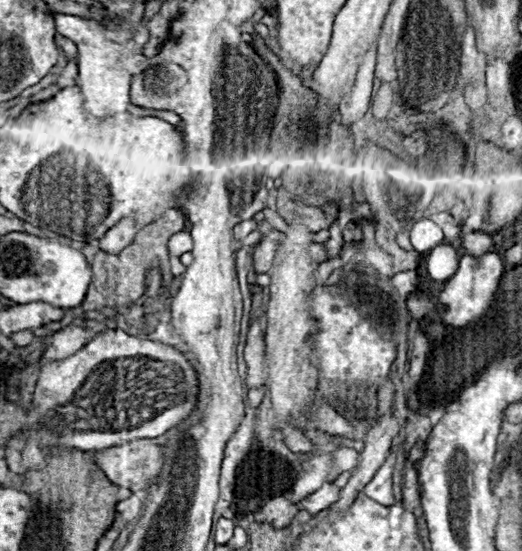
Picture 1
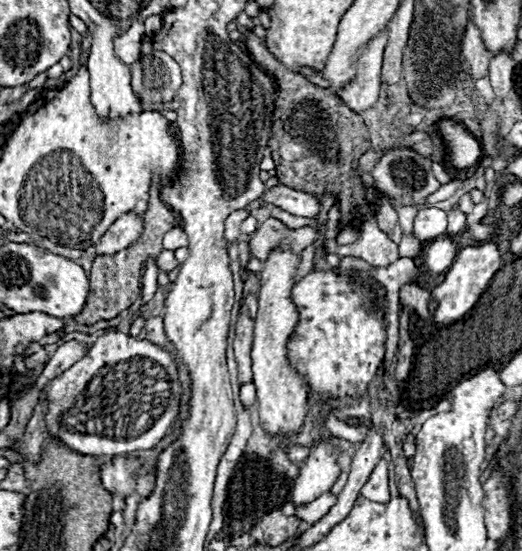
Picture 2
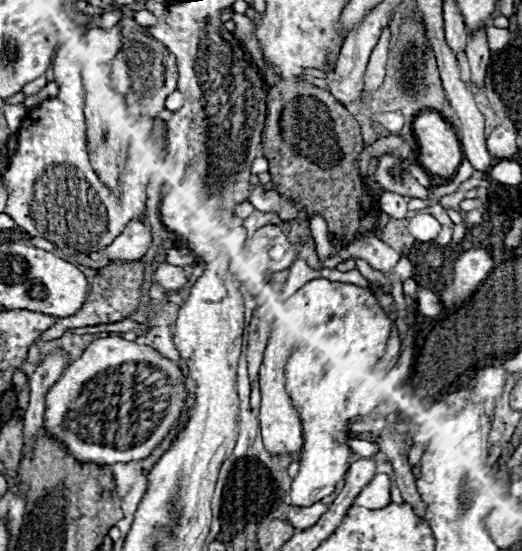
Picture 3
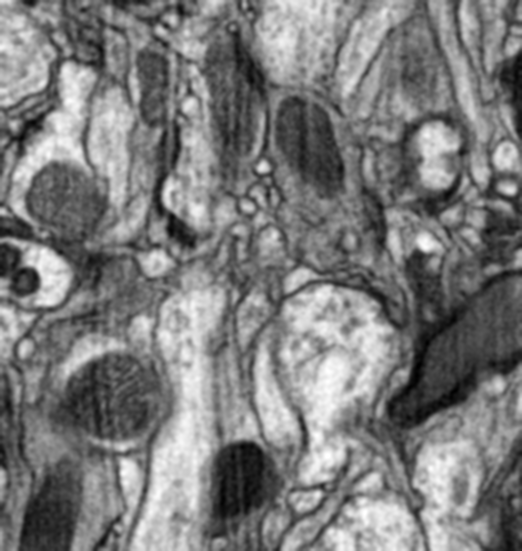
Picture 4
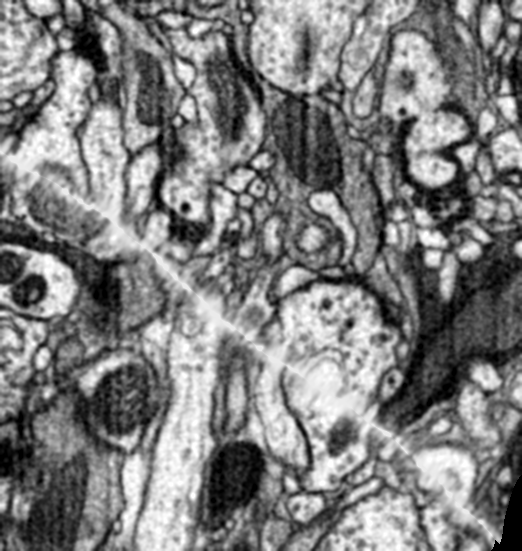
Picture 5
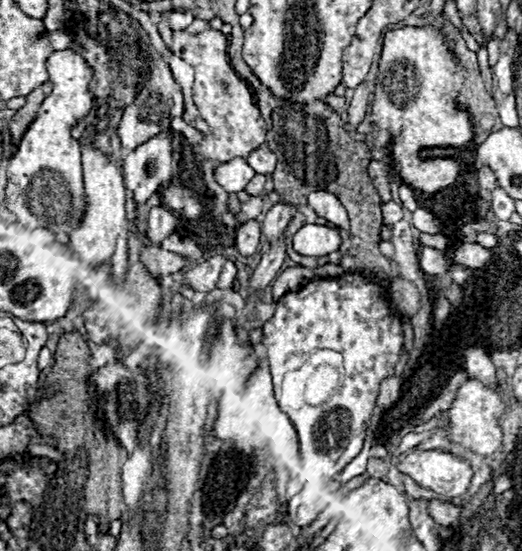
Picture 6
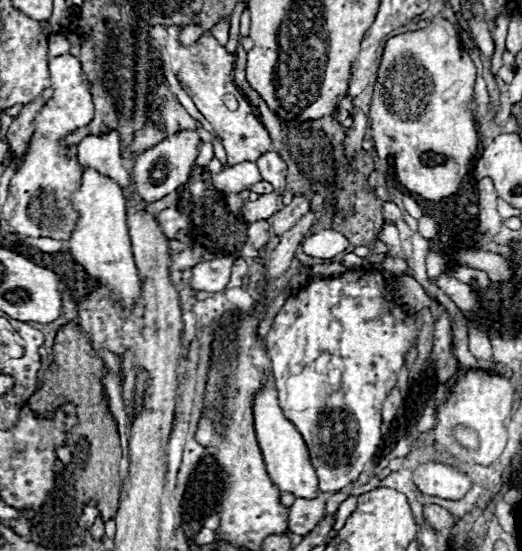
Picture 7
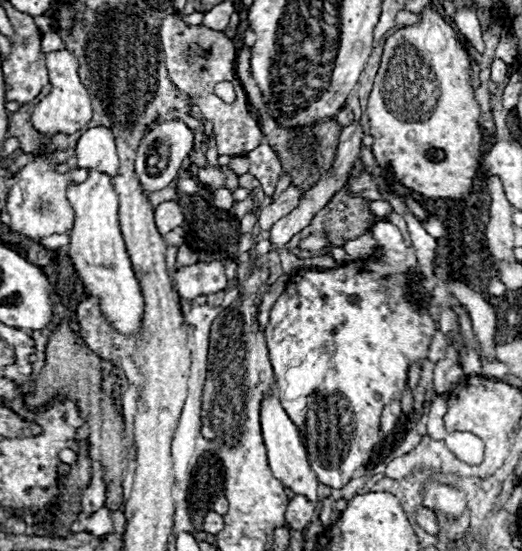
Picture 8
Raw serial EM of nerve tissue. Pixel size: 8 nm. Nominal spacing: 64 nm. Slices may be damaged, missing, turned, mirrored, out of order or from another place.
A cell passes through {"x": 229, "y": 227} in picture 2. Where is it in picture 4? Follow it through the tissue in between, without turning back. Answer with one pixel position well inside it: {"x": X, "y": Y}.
{"x": 223, "y": 255}

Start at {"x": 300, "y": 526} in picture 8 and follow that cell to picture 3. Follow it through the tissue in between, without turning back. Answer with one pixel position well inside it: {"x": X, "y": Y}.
{"x": 304, "y": 518}

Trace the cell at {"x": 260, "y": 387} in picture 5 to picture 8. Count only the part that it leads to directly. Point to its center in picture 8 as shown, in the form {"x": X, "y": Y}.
{"x": 288, "y": 459}

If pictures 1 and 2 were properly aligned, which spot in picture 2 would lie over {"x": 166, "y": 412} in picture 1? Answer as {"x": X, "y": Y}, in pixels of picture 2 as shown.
{"x": 161, "y": 419}

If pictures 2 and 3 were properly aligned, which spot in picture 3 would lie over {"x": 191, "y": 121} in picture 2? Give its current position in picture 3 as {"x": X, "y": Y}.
{"x": 183, "y": 119}

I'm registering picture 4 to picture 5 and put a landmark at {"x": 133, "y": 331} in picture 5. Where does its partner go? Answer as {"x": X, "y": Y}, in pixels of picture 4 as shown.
{"x": 118, "y": 324}

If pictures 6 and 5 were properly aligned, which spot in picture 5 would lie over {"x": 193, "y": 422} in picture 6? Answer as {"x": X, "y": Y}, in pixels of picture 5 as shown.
{"x": 193, "y": 421}

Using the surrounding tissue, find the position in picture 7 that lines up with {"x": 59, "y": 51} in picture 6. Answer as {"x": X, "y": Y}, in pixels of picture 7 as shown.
{"x": 65, "y": 54}

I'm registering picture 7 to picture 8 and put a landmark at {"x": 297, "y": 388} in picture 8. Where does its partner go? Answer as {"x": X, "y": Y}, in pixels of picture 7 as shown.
{"x": 300, "y": 399}

